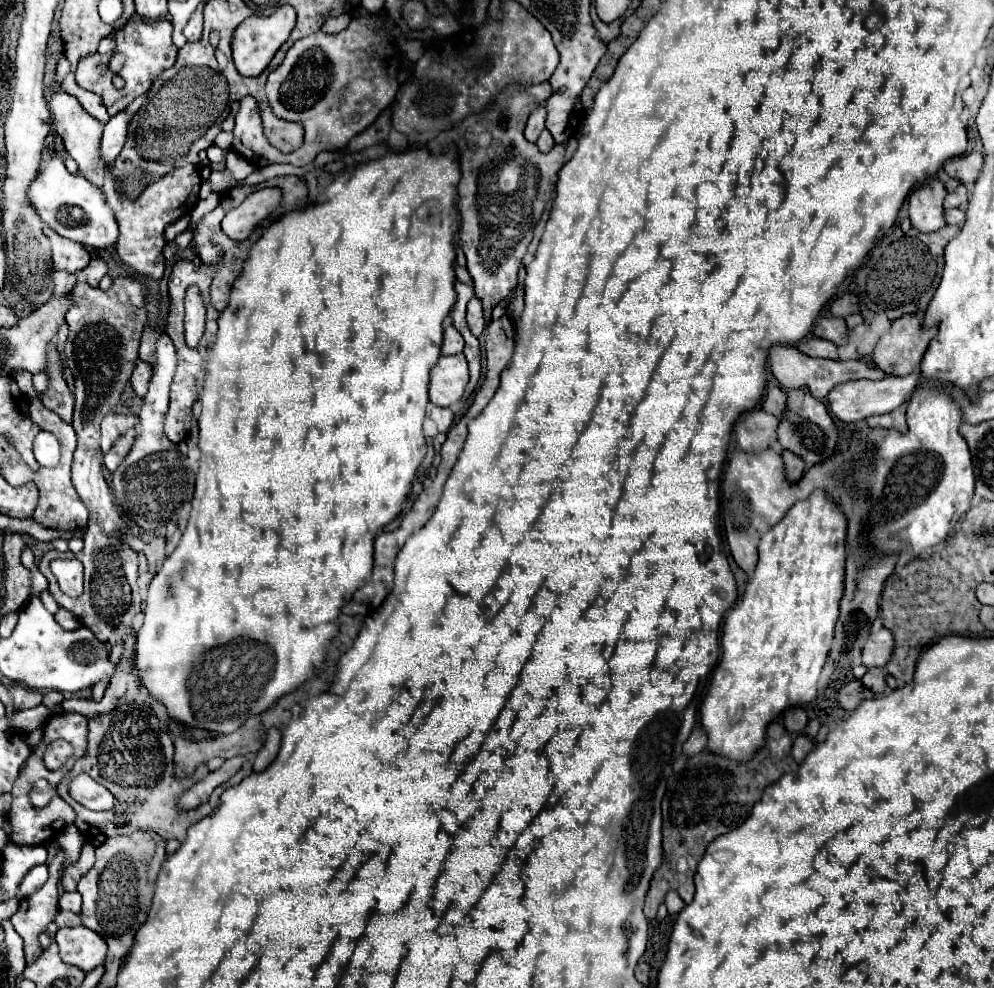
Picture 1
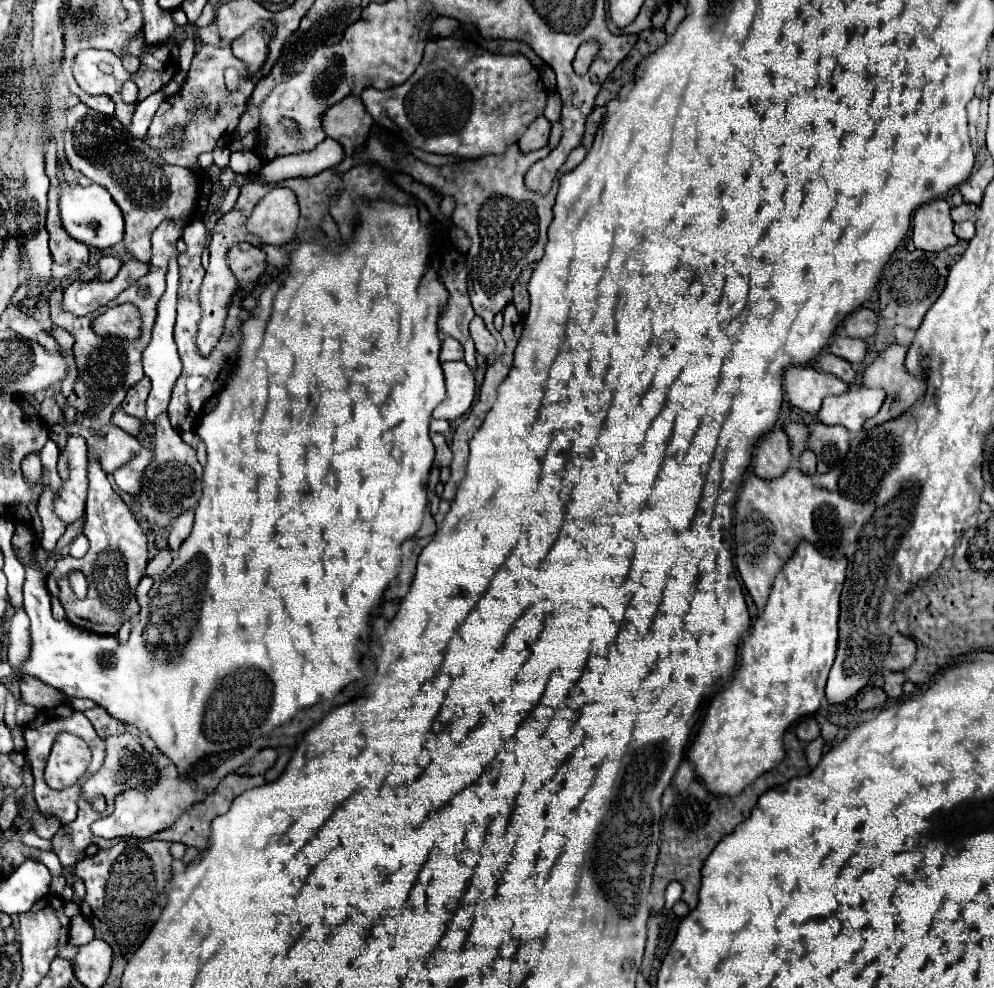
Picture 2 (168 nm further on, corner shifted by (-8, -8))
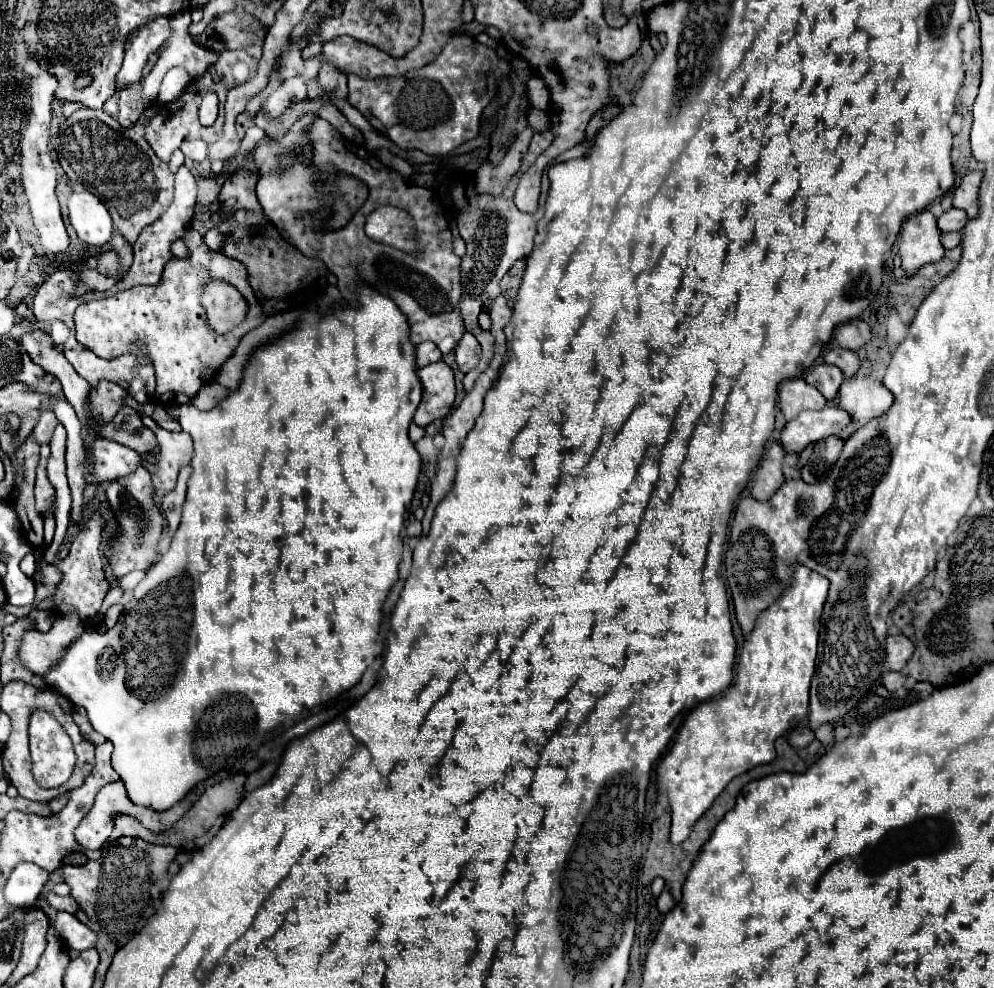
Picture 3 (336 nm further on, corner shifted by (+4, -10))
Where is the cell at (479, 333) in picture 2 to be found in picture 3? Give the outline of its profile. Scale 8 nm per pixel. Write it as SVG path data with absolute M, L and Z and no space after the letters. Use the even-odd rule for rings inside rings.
M464 332L462 340L456 346L456 362L458 362L458 368L466 374L472 368L476 368L478 360L480 360L480 344L478 344L476 336L472 336L470 332Z

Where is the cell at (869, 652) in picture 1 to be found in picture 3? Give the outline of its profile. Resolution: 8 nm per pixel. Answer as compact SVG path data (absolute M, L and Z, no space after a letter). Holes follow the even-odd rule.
M902 634L888 636L886 638L886 664L888 664L888 670L900 672L906 666L912 652L914 652L914 644L906 636L902 636Z

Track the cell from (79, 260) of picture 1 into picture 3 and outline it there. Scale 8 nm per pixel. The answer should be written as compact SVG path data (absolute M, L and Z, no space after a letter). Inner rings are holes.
M42 68L42 72L32 79L28 85L30 94L30 114L28 114L28 124L22 132L20 138L20 170L22 170L22 184L26 188L26 196L30 200L30 214L38 232L38 242L46 254L60 254L66 252L70 246L70 238L60 214L60 206L56 200L56 170L54 162L50 156L50 120L52 120L52 110L50 102L54 98L56 90L56 78Z

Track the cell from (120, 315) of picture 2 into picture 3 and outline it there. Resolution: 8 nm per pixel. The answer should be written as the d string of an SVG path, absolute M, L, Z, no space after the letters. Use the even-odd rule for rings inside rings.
M188 228L182 236L190 256L172 258L158 286L136 286L128 292L118 292L112 298L92 300L82 304L76 314L76 340L100 358L116 358L130 352L128 340L140 340L156 368L156 398L163 405L184 404L196 392L212 382L222 364L234 354L242 336L264 322L258 298L250 288L250 274L242 262L206 248L200 232ZM206 276L228 280L248 302L248 314L242 324L228 334L214 334L206 324L206 314L198 304L198 288Z

